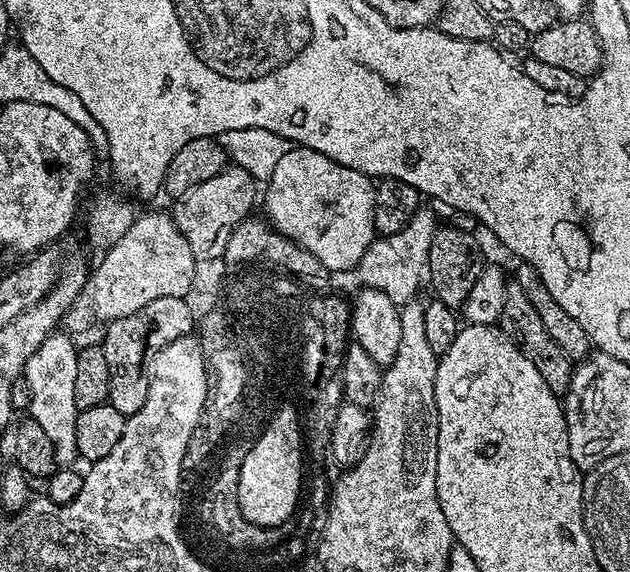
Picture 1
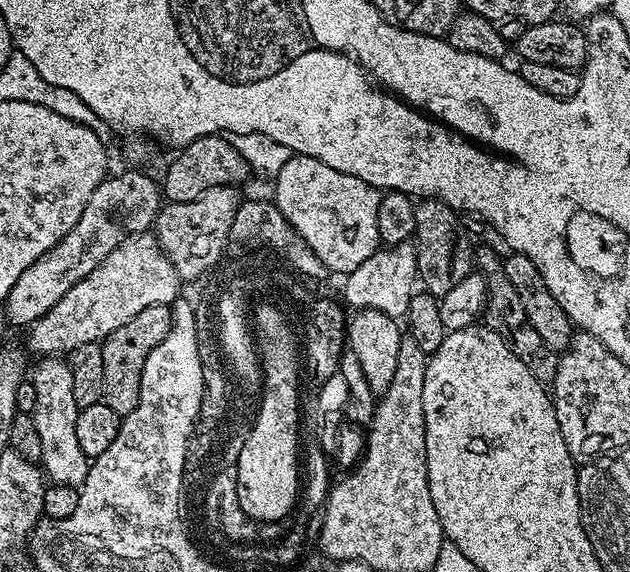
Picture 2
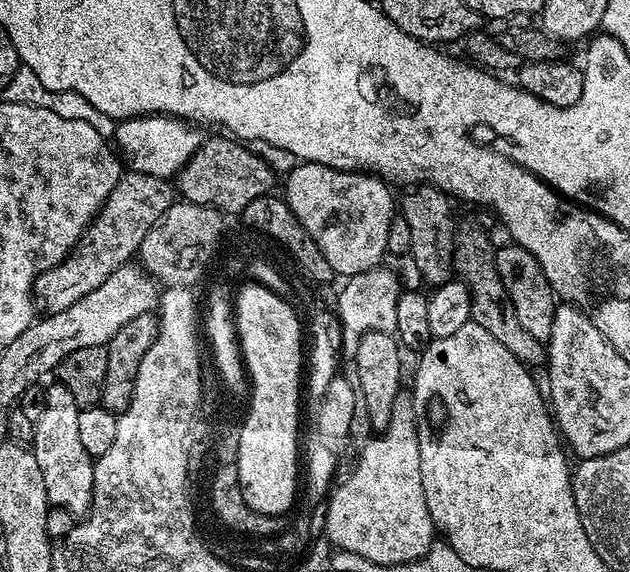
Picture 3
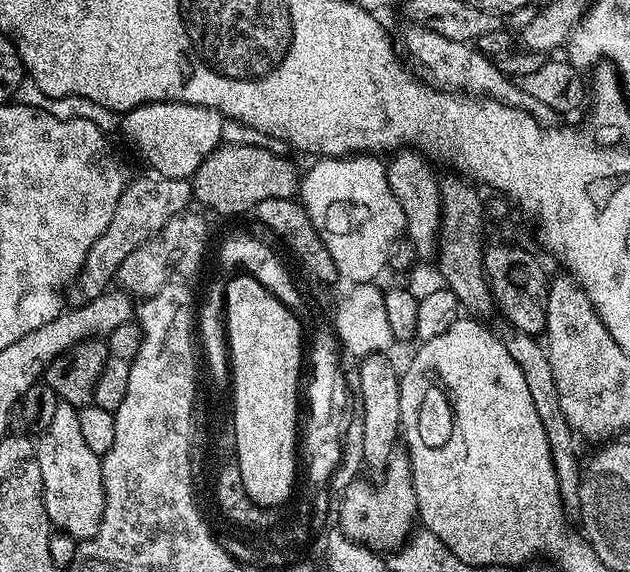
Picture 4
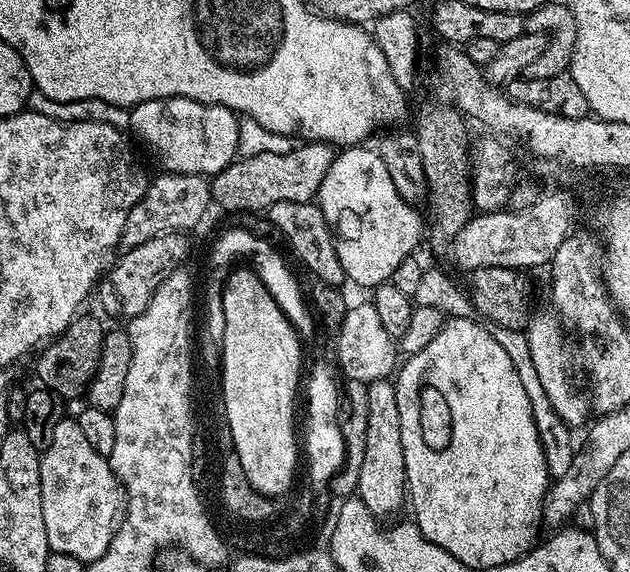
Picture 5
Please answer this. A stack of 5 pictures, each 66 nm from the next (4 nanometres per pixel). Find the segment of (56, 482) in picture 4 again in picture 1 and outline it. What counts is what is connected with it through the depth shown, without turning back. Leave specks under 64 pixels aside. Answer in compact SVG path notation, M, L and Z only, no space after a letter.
M56 330L45 338L36 353L31 354L26 362L23 383L28 384L32 397L27 411L31 419L42 426L42 430L50 437L54 446L57 465L72 466L77 463L76 443L74 442L74 426L78 411L74 402L74 381L78 375L78 348L72 345L73 337L67 331Z

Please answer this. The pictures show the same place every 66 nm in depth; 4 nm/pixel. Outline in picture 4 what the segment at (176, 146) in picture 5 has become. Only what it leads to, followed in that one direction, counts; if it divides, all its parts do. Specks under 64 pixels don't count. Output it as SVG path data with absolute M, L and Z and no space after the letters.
M159 100L153 104L143 104L123 113L118 120L119 135L124 135L130 143L136 147L136 152L149 164L151 171L158 176L166 178L178 178L188 180L202 166L205 160L215 148L222 143L220 131L226 125L225 117L218 110L203 108L197 104L179 104L177 100Z

